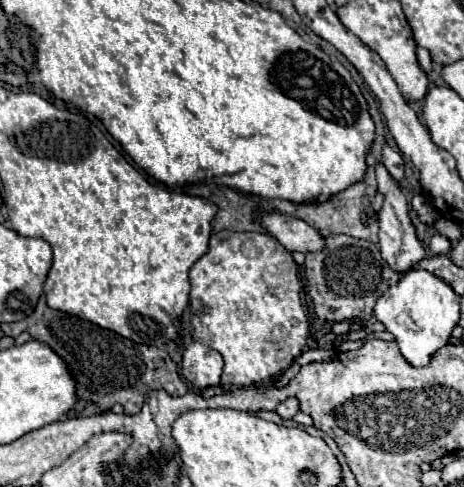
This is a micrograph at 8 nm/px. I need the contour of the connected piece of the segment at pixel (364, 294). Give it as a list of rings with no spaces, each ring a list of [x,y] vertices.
[[[327,234],[325,246],[319,252],[305,254],[305,276],[309,284],[309,296],[313,300],[313,310],[323,322],[341,320],[369,320],[373,316],[373,306],[377,298],[395,282],[403,278],[403,272],[395,272],[381,258],[375,244],[367,240],[357,240],[353,236]]]

